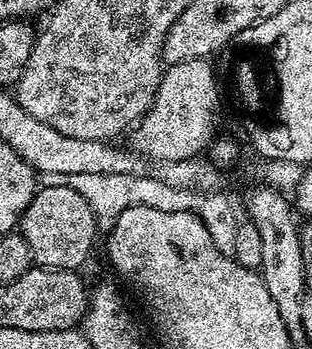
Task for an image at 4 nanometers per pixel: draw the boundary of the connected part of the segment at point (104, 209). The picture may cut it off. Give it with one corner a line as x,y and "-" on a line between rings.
41,173
41,187
68,186
68,190
76,190
76,194
84,197
84,202
92,206
94,215
102,222
113,222
128,206
152,206
165,212
184,212
193,210
202,217
212,234
212,242
220,251
232,253
232,245
236,243
236,230
239,221
234,220
234,212
222,194
199,194
185,188
170,188
153,175
137,176
136,174
48,174

